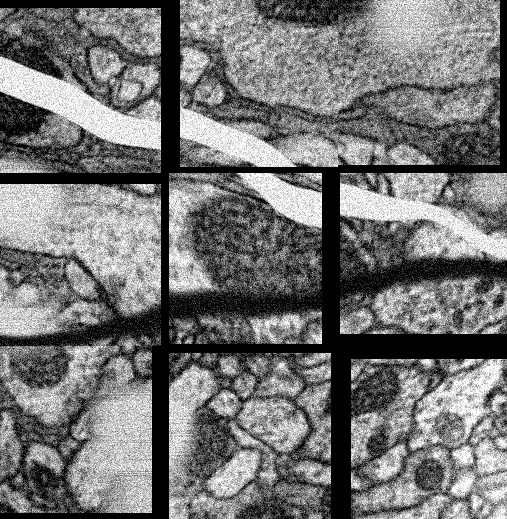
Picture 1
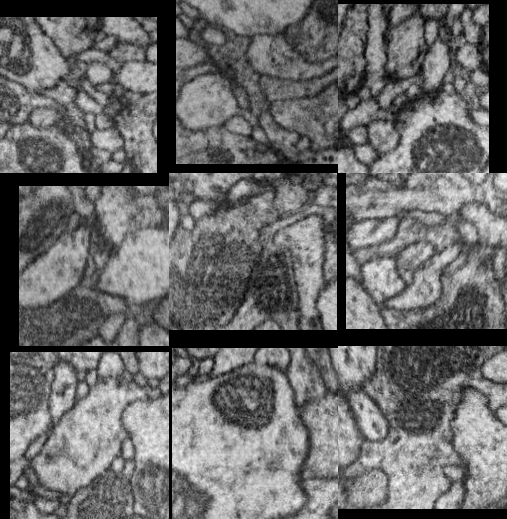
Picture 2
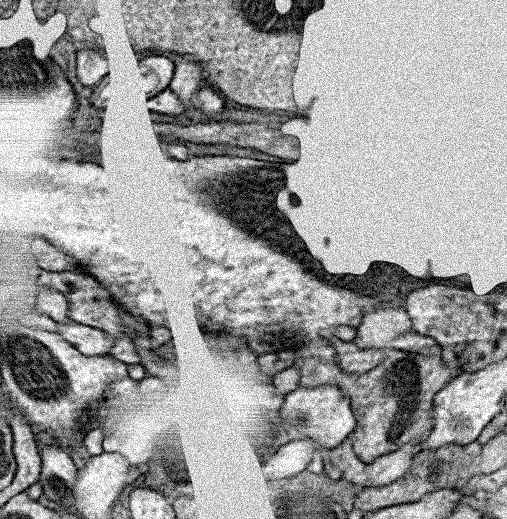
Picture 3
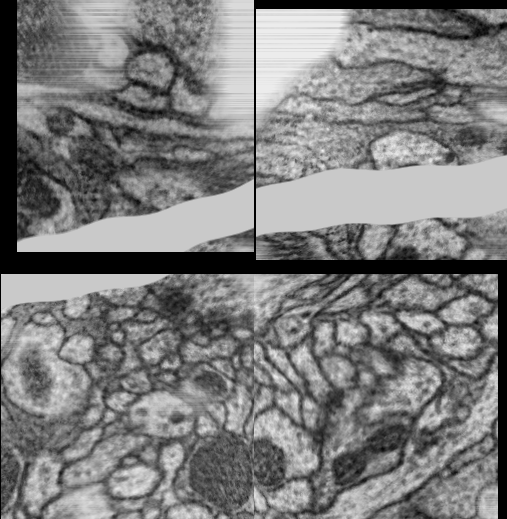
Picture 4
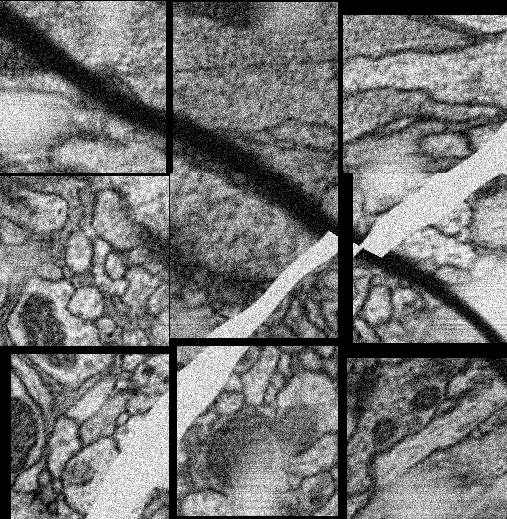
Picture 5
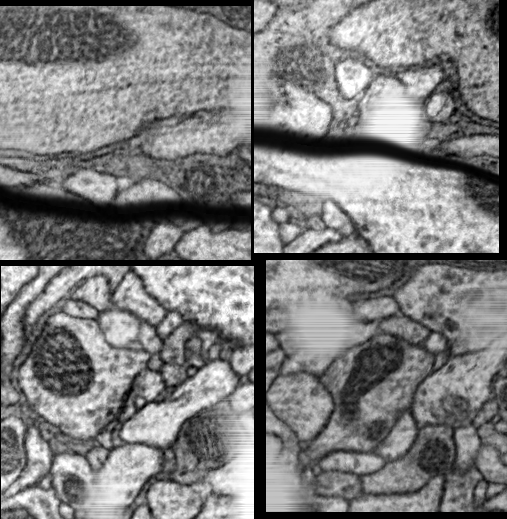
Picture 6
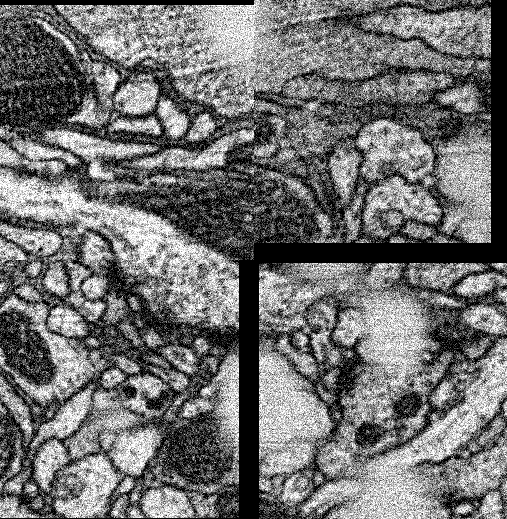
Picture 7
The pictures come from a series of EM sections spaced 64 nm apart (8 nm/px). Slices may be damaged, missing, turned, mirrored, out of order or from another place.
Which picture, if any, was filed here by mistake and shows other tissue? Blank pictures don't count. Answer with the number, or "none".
2

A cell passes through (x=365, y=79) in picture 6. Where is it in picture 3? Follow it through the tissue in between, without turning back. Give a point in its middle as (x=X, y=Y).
(x=91, y=69)

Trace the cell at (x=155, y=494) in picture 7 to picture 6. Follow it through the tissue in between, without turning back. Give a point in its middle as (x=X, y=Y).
(x=175, y=504)

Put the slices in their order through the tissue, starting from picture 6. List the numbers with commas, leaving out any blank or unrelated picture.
6, 1, 3, 7, 5, 4

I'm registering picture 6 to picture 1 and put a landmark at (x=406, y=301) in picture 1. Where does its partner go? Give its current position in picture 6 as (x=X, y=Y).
(x=427, y=295)

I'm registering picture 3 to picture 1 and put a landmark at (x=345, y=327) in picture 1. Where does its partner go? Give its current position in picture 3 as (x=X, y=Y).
(x=385, y=328)

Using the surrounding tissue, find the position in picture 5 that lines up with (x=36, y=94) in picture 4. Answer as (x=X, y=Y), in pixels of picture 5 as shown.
(x=24, y=89)

